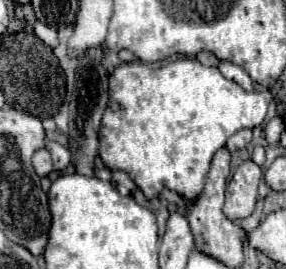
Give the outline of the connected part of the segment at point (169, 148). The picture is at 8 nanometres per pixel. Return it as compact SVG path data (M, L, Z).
M177 59L161 67L151 67L145 63L119 65L109 75L109 101L113 104L107 107L99 131L99 157L103 163L111 171L121 169L129 173L147 199L157 197L161 189L171 189L193 201L203 191L205 175L215 151L225 147L225 141L233 133L253 129L263 123L269 107L269 91L247 93L237 83L227 81L217 67L205 67L197 59Z

